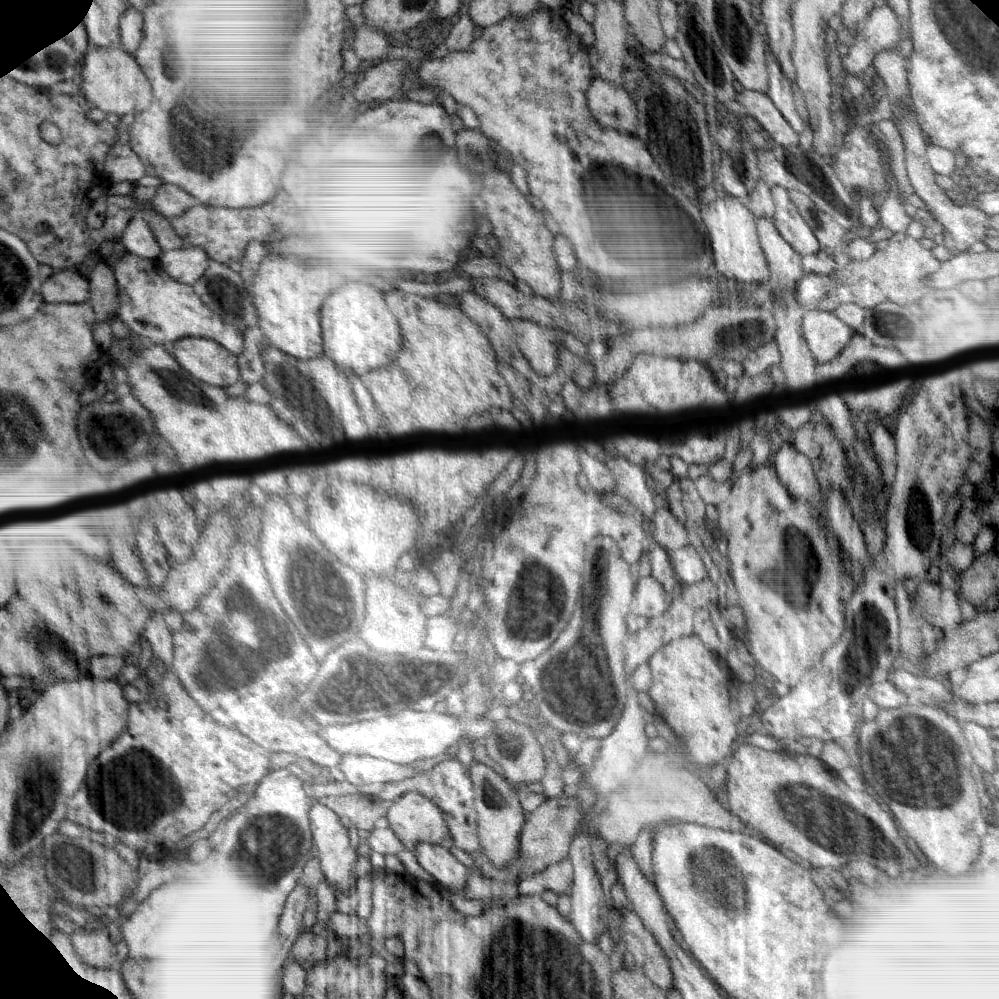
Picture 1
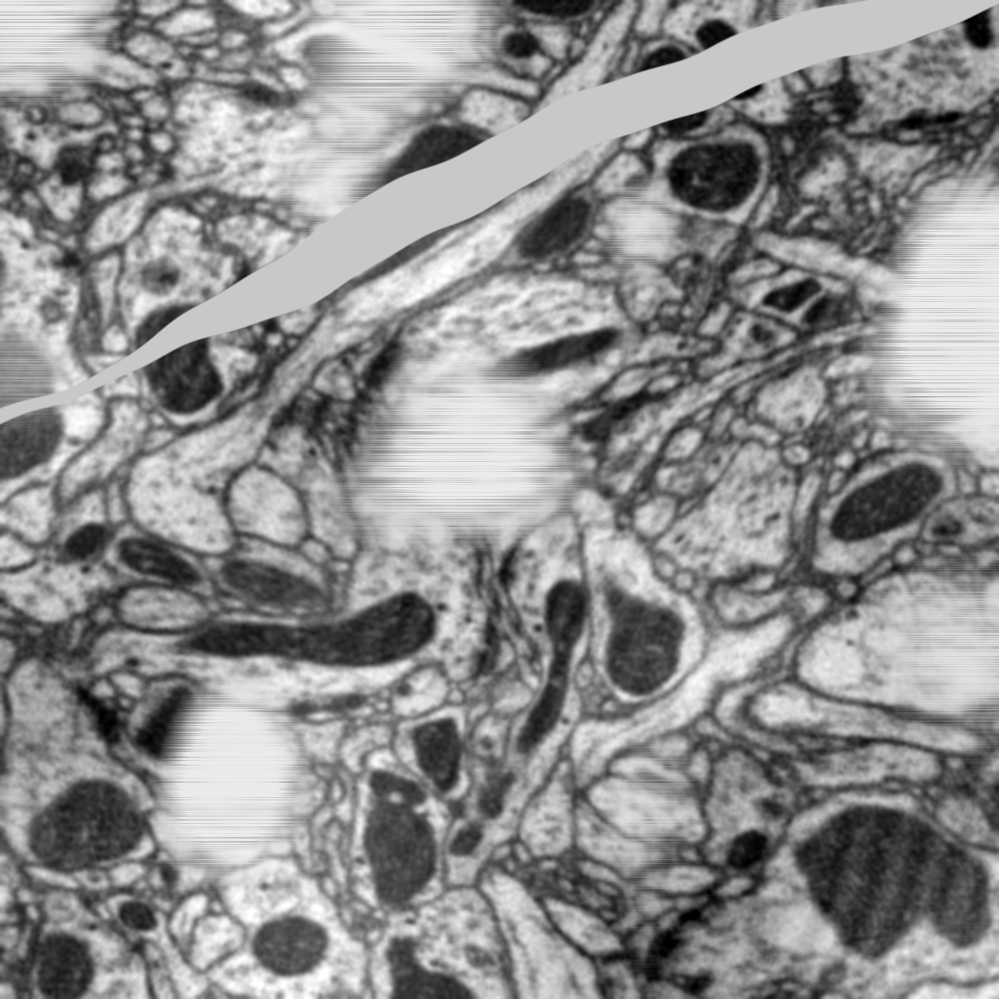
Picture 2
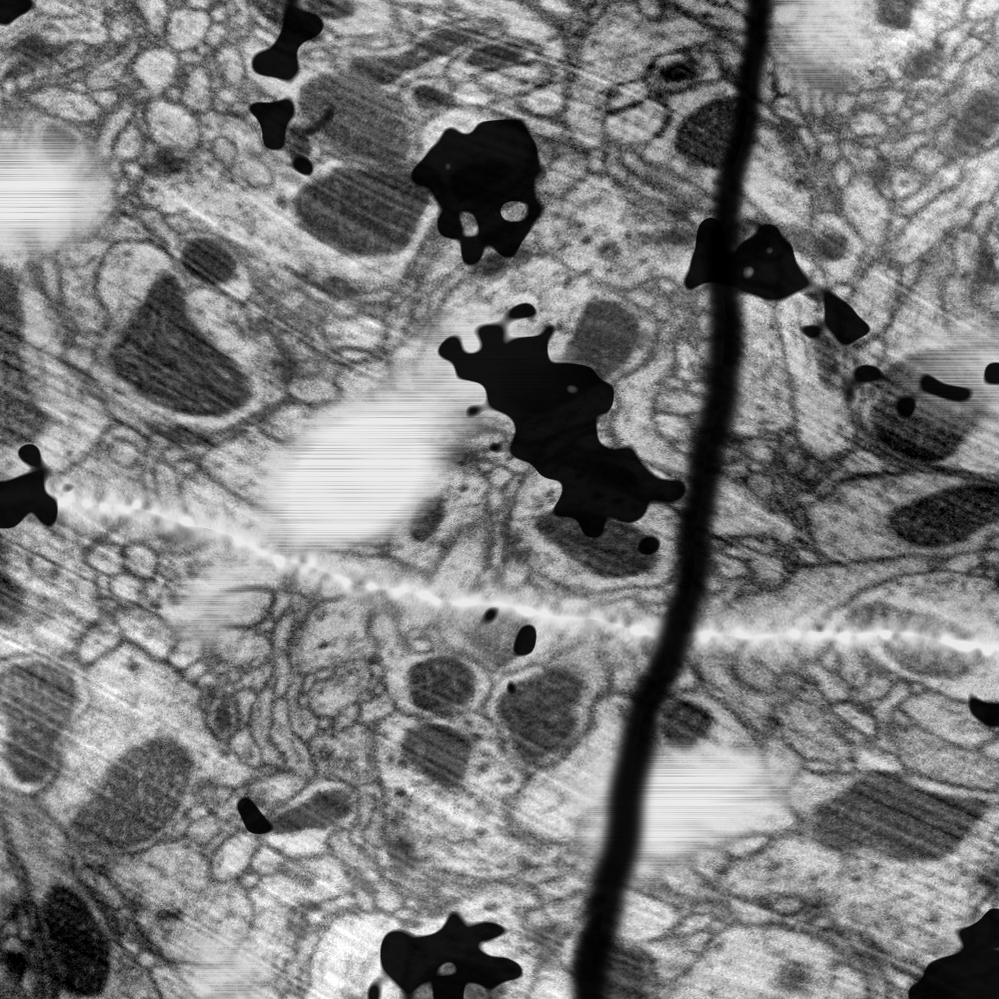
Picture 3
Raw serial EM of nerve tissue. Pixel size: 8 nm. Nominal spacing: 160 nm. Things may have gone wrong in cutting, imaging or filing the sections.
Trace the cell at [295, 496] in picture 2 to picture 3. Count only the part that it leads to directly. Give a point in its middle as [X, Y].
[260, 470]

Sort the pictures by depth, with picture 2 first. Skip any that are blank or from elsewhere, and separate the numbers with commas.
2, 1, 3

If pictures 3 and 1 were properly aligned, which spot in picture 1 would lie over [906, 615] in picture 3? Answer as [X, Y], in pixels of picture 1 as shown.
[744, 874]

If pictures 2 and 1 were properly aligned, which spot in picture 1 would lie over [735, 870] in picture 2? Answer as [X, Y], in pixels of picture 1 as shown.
[457, 868]

